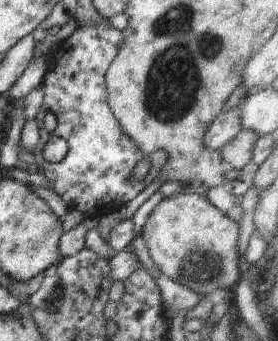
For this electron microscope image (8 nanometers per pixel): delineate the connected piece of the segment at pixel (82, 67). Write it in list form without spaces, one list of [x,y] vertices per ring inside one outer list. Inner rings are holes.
[[[110,20],[96,25],[80,26],[59,43],[51,62],[46,68],[44,81],[44,100],[36,119],[40,138],[32,151],[36,166],[43,172],[48,188],[53,189],[67,203],[70,211],[79,211],[85,218],[103,217],[137,197],[143,189],[155,183],[162,167],[168,160],[164,151],[148,154],[149,169],[146,178],[134,182],[133,168],[144,157],[137,144],[121,129],[117,118],[108,104],[106,71],[117,57],[118,49],[124,40],[124,33],[113,28]],[[53,113],[57,126],[53,131],[45,130],[43,118]],[[51,137],[63,137],[69,151],[61,162],[49,163],[43,159],[43,145]]]

